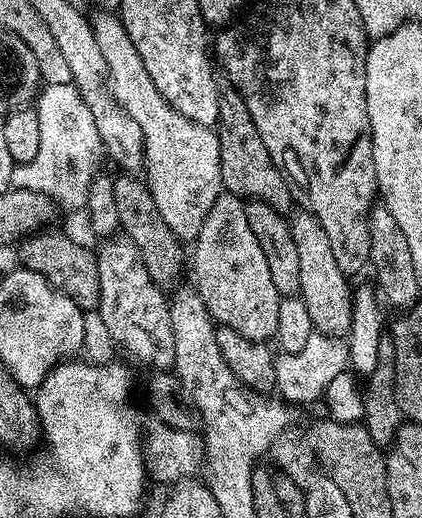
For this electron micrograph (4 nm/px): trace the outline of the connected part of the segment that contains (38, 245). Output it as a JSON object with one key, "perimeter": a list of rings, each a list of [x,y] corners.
{"perimeter":[[[54,228],[38,230],[29,235],[28,238],[21,239],[16,247],[17,258],[22,267],[27,270],[34,270],[44,278],[49,279],[51,285],[63,291],[83,312],[96,311],[101,299],[101,289],[99,288],[99,264],[97,255],[91,249],[88,250],[81,242],[76,242],[73,238],[68,238],[65,234],[60,234]]]}

